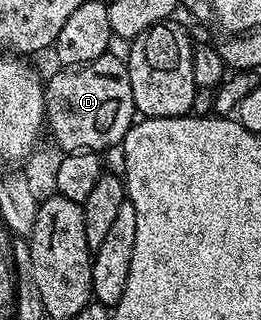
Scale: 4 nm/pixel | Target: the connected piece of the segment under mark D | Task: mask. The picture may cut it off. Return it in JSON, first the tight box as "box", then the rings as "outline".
{"box":[43,51,137,151],"outline":[[[108,51],[102,53],[97,59],[93,59],[88,65],[80,65],[78,67],[63,67],[50,78],[49,76],[45,81],[45,88],[43,94],[45,95],[45,129],[49,134],[51,132],[50,139],[59,149],[63,151],[104,151],[103,149],[111,149],[114,147],[122,146],[125,135],[131,129],[131,126],[135,124],[137,120],[137,114],[135,111],[135,104],[133,103],[133,87],[129,87],[129,71],[127,70],[126,60],[122,56],[114,57],[114,52]]]}

